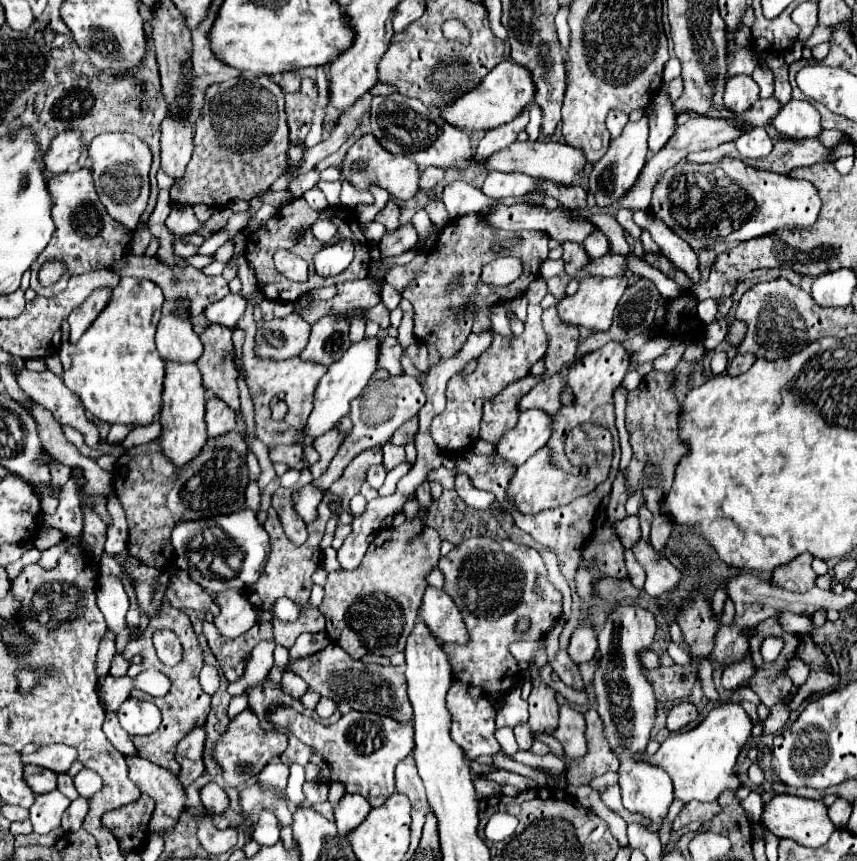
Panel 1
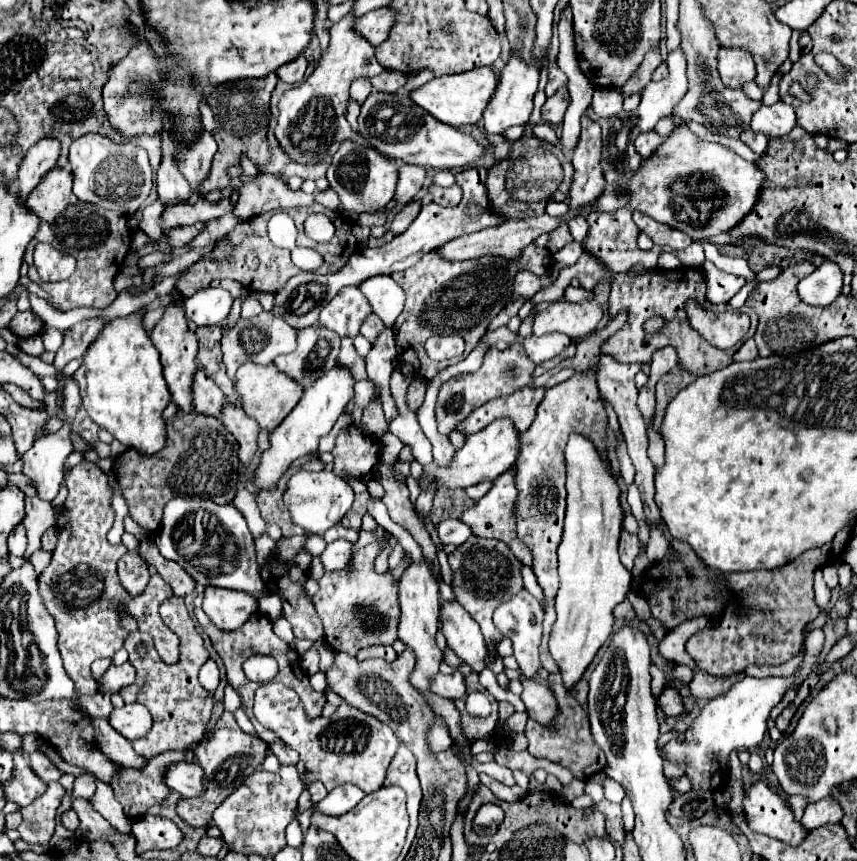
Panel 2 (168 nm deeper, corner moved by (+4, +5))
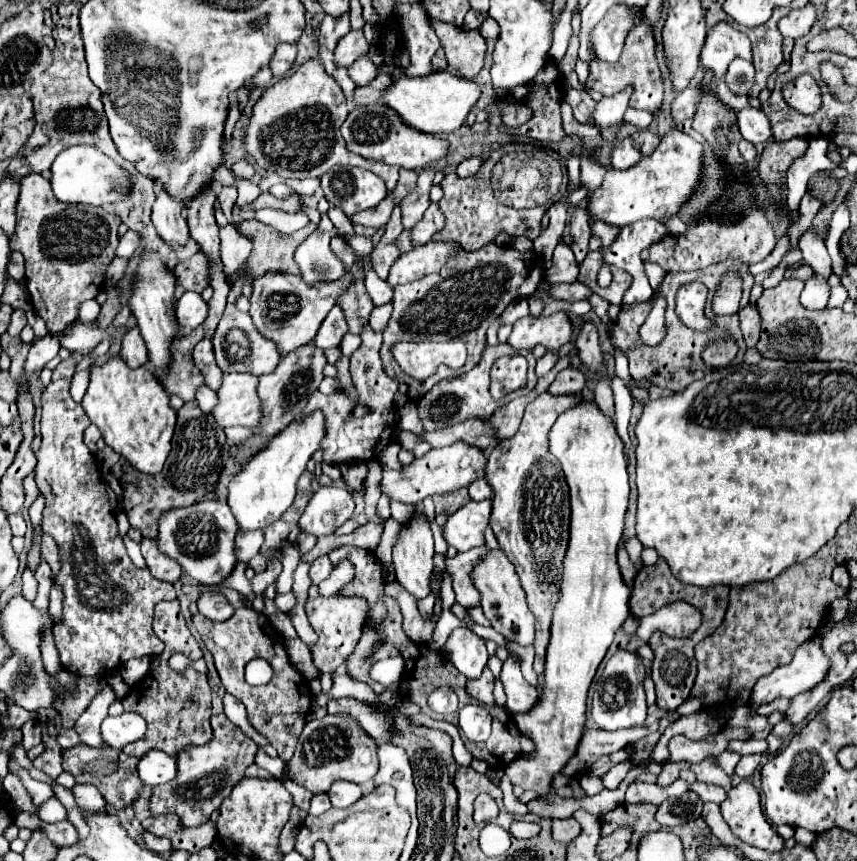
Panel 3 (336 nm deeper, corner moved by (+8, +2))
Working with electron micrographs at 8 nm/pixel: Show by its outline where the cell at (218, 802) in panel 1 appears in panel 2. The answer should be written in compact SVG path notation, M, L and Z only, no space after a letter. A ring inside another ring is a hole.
M195 762L171 764L165 774L165 784L181 796L197 796L203 792L203 770Z

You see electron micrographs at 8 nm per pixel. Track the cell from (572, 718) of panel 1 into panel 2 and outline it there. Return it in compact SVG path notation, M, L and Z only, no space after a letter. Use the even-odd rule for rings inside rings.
M521 674L521 684L523 684L521 700L525 704L525 710L527 710L529 718L533 718L541 724L549 724L553 720L553 716L557 714L555 696L549 690L549 686L541 684L537 680L525 678L523 674Z

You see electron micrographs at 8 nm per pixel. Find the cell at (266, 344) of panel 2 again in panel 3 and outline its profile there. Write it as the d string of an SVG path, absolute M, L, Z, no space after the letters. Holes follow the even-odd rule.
M227 303L227 309L219 321L219 327L213 335L213 349L215 349L215 359L217 365L221 367L223 373L251 373L251 375L265 375L271 373L277 363L281 361L279 355L279 347L275 347L275 343L271 343L271 339L263 339L263 335L259 335L259 331L255 331L255 325L251 323L249 313L239 311L235 305Z

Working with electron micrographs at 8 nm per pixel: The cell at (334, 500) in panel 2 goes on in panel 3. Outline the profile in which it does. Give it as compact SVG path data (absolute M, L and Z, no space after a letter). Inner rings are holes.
M325 485L319 487L309 499L299 519L299 527L301 531L311 533L315 537L331 535L353 515L353 509L355 503L347 489Z

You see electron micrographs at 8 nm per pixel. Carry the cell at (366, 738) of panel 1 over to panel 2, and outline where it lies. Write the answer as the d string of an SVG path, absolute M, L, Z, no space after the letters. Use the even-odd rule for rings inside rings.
M267 682L257 690L253 712L265 728L273 730L283 742L299 752L297 770L305 786L319 780L327 790L333 790L343 782L351 782L365 794L375 792L383 786L387 766L399 746L395 732L391 732L387 724L359 712L347 702L343 702L329 718L319 716L315 720L307 720L299 696L277 682Z

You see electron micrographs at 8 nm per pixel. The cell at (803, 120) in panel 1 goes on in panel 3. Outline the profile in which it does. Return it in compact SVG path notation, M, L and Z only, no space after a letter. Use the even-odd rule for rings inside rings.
M745 107L737 113L737 119L745 141L759 145L759 143L765 143L769 137L773 137L773 127L761 109Z

